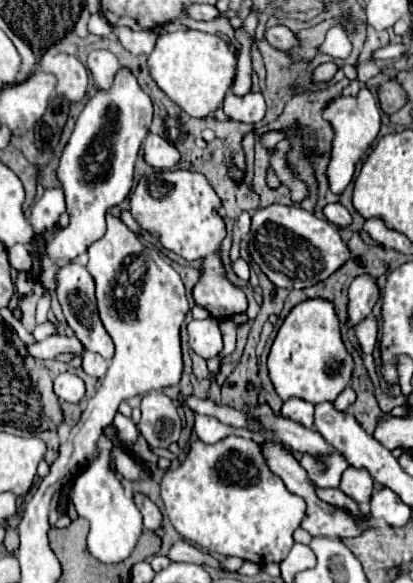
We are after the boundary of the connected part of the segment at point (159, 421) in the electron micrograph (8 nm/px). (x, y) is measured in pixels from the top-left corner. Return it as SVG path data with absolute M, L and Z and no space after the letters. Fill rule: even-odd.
M151 391L141 401L141 421L137 427L149 447L167 449L179 439L181 419L167 395L161 391Z

